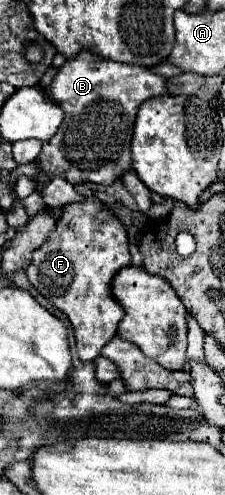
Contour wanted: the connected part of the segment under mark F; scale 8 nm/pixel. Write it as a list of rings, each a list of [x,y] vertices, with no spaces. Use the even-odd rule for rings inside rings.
[[[94,195],[84,197],[84,201],[64,205],[48,239],[34,249],[26,275],[52,305],[68,315],[74,327],[80,359],[94,361],[102,347],[116,335],[124,309],[112,295],[112,279],[116,271],[130,265],[132,261],[124,223]]]

